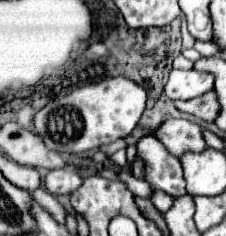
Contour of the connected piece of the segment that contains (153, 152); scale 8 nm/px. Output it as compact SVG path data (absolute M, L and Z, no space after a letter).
M154 133L142 135L136 141L136 157L144 163L144 179L154 185L154 189L172 195L186 195L186 181L178 157L170 155Z

